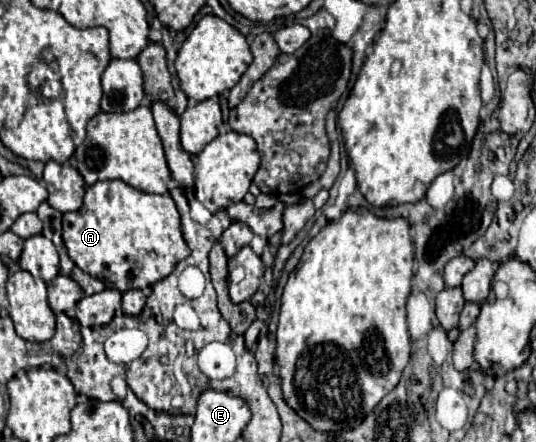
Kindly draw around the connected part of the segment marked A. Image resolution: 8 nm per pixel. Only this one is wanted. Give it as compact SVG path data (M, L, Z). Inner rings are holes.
M102 180L86 188L84 206L78 212L66 212L62 216L62 238L68 250L68 256L74 260L78 268L86 274L100 278L106 286L126 292L130 288L148 288L162 278L166 278L180 260L190 256L190 248L182 236L180 216L172 196L166 194L146 194L142 190L132 188L122 180Z

